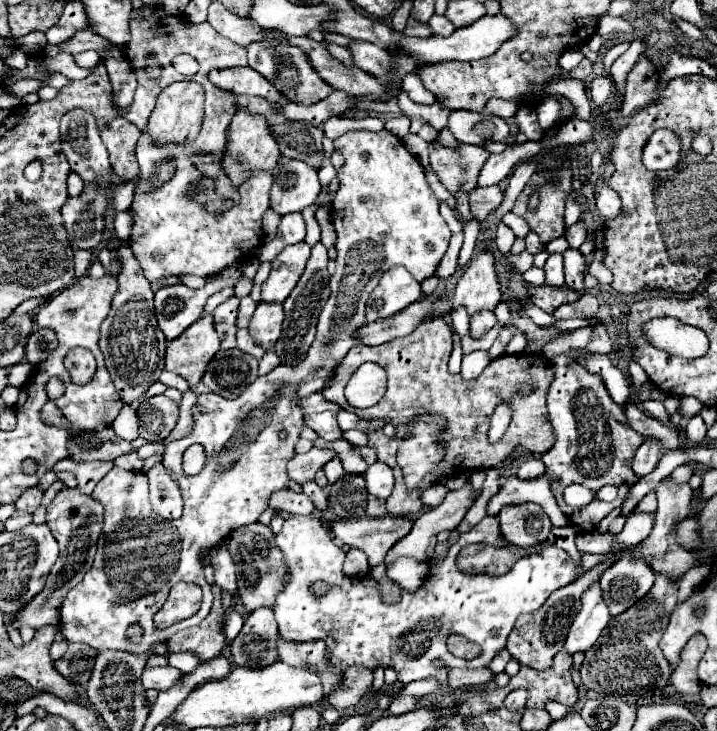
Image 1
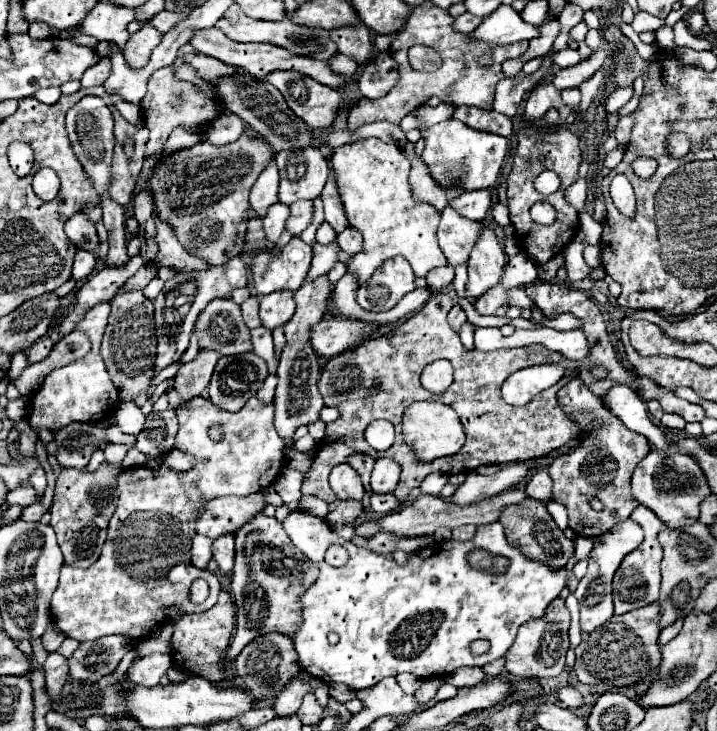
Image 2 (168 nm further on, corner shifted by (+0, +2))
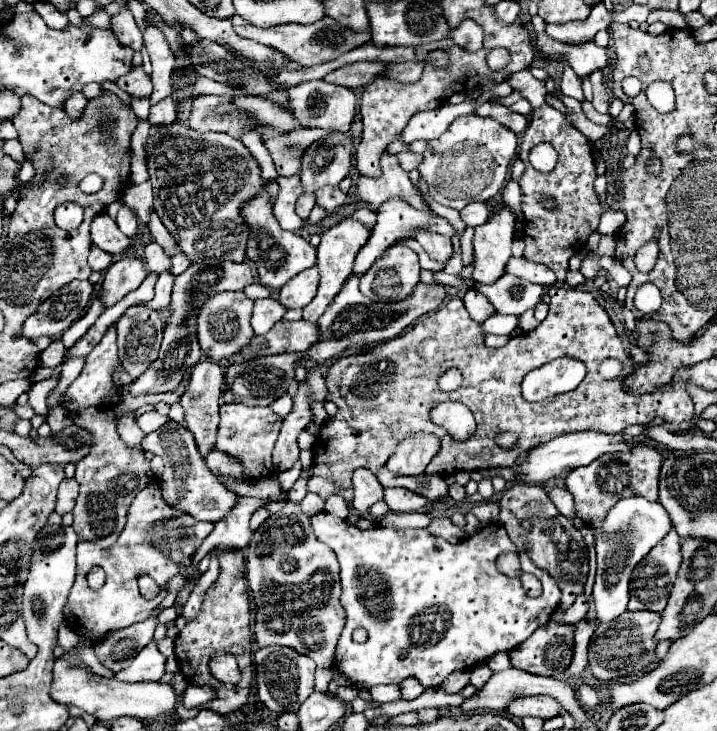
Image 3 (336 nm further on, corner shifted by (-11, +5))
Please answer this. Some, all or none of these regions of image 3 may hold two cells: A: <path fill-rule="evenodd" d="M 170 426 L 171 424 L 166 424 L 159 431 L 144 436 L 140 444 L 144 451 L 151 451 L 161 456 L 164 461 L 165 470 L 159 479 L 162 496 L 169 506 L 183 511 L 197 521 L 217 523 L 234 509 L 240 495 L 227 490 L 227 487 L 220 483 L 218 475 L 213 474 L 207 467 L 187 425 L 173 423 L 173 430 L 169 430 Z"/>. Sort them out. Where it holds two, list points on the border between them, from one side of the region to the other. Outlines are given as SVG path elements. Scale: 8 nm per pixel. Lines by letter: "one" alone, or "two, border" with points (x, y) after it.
A: one

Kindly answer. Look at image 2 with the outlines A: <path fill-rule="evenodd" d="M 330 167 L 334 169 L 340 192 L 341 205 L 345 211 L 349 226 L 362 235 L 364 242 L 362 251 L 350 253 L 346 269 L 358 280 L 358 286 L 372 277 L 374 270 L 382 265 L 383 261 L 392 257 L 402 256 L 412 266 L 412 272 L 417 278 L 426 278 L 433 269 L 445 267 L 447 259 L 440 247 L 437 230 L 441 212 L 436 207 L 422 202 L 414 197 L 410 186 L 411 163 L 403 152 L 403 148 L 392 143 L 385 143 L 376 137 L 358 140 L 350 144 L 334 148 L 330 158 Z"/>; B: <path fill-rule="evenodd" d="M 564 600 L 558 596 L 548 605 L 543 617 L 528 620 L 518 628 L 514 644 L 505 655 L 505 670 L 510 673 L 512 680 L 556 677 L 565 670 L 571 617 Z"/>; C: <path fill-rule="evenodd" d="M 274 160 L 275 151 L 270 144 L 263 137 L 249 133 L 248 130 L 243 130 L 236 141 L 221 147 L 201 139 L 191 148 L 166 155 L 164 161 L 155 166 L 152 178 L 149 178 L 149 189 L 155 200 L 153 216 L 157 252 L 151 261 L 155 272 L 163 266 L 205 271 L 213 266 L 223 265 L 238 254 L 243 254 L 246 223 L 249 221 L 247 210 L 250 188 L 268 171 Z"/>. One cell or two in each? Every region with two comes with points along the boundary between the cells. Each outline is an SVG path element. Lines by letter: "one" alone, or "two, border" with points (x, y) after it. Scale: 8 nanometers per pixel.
A: one
B: one
C: two, border (154, 214), (157, 214), (171, 226), (179, 242), (189, 252), (195, 253), (212, 266)

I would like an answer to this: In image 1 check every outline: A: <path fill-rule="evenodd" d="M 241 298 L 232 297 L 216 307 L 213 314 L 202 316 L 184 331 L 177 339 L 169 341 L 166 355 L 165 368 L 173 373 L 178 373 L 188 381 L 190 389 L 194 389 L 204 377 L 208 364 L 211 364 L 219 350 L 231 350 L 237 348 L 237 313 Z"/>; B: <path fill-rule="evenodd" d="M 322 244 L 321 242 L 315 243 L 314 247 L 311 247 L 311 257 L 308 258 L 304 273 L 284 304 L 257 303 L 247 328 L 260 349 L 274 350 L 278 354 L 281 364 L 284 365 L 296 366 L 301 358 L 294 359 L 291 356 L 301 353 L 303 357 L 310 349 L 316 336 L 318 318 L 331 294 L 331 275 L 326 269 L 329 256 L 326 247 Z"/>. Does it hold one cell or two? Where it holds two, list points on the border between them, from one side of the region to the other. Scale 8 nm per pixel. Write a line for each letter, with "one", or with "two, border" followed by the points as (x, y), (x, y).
A: two, border (213, 314), (212, 326), (219, 339), (221, 349)
B: two, border (283, 304), (284, 317), (281, 323), (281, 331), (272, 347), (273, 349)

